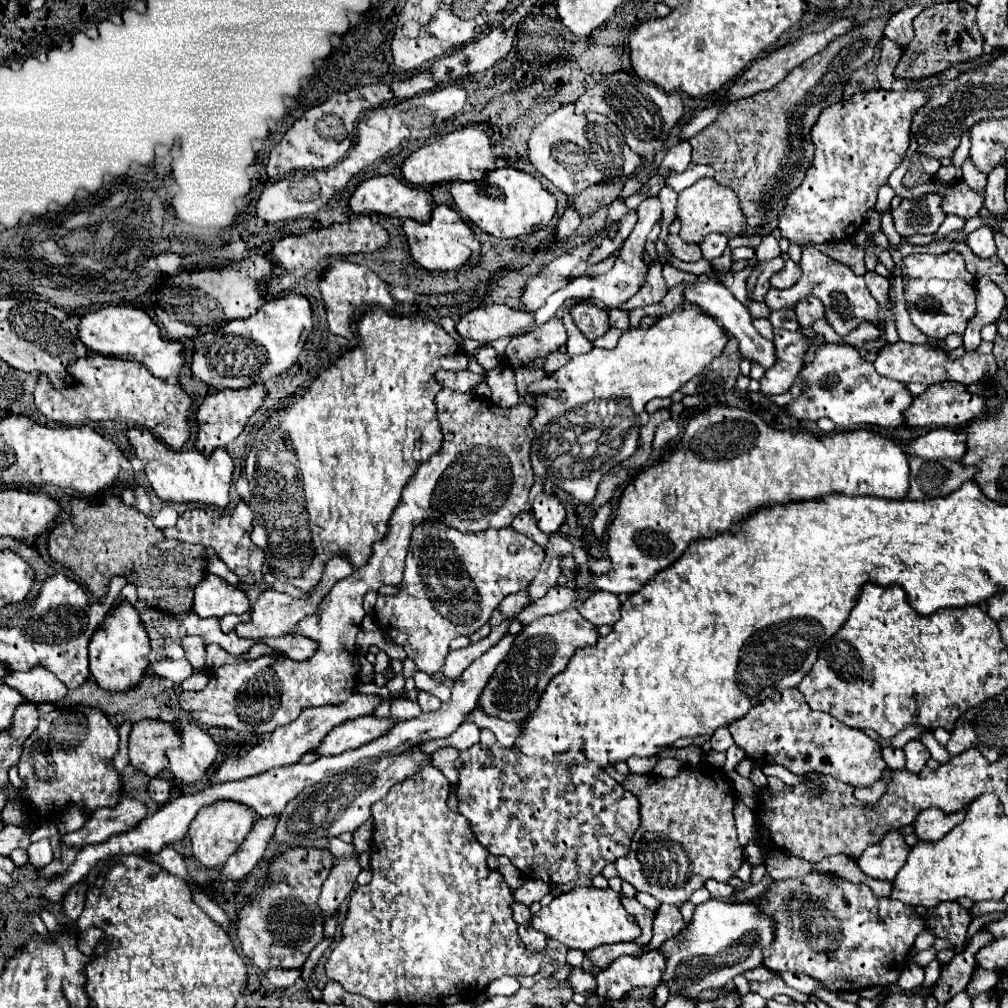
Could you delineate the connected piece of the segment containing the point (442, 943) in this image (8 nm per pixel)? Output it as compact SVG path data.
M426 765L420 773L408 777L400 785L394 785L388 795L372 805L372 819L374 819L374 845L372 845L372 857L370 857L370 869L372 869L372 881L370 885L358 887L348 903L348 913L342 923L342 937L340 943L332 949L328 961L326 961L326 975L328 979L340 983L348 993L358 993L370 1001L386 1001L386 1003L398 1003L398 1005L420 1005L420 1003L430 1003L430 1005L450 1005L450 1003L460 1003L460 1001L476 1001L486 991L486 985L502 975L518 977L518 975L530 975L534 977L538 973L540 961L544 953L530 953L524 943L520 941L516 933L516 921L512 919L512 891L506 885L504 877L498 871L492 871L486 865L488 849L480 845L468 825L468 821L460 815L448 809L446 799L448 799L450 783L442 773Z

